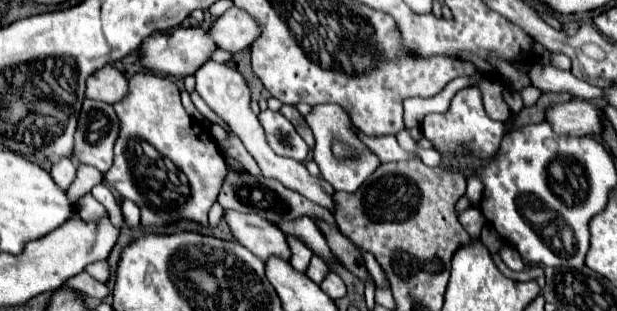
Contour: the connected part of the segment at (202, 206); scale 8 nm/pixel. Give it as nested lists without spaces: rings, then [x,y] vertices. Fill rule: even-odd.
[[[138,72],[128,82],[130,82],[128,96],[122,102],[114,104],[114,110],[120,120],[120,134],[118,134],[118,140],[114,146],[114,164],[104,174],[104,178],[110,184],[114,184],[114,188],[124,198],[134,200],[140,207],[143,225],[163,226],[166,225],[166,222],[174,222],[174,220],[182,220],[182,218],[192,218],[200,224],[206,224],[208,212],[216,201],[216,196],[227,175],[224,156],[222,156],[216,140],[212,140],[212,134],[208,132],[206,126],[200,126],[194,118],[190,118],[186,114],[186,110],[182,108],[182,102],[180,102],[180,90],[172,80],[160,78],[154,74],[146,74],[146,72]],[[134,138],[142,138],[142,140],[150,142],[163,157],[169,158],[186,174],[188,184],[190,184],[190,196],[184,204],[176,204],[170,208],[150,208],[148,206],[144,194],[139,191],[134,182],[130,164],[126,160],[126,146]]]

